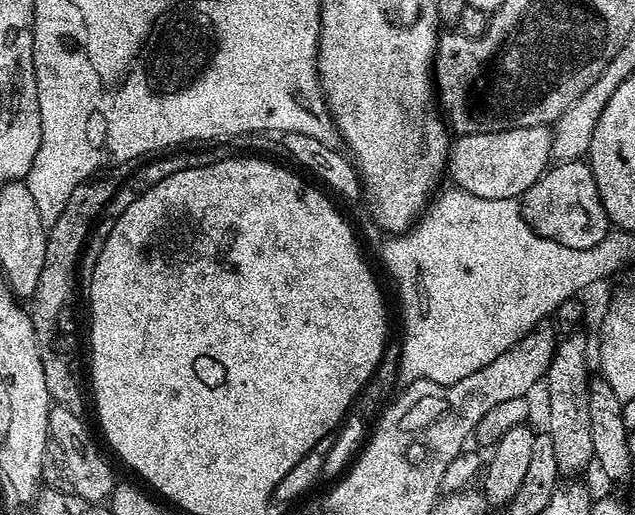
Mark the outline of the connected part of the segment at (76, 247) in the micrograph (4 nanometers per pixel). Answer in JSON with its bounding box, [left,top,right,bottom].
[29,168,123,415]

